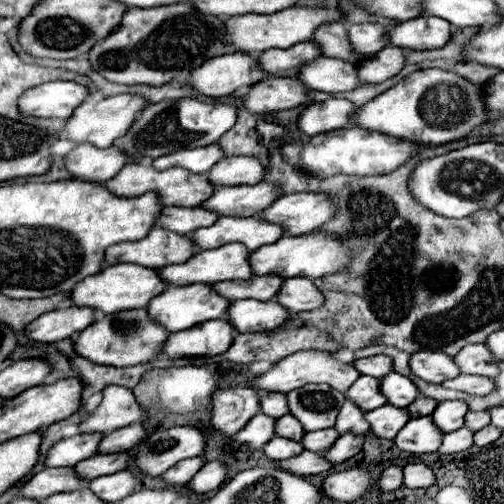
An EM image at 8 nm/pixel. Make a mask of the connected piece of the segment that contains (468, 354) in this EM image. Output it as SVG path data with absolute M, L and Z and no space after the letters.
M469 344L457 356L455 362L459 364L463 374L479 374L495 378L499 374L497 358L489 352L485 344Z

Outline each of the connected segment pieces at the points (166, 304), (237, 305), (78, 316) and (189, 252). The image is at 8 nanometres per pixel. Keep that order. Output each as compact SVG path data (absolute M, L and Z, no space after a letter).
M191 284L189 288L167 288L163 294L155 296L149 302L147 310L149 316L155 318L169 332L179 332L213 318L225 318L225 308L229 308L229 304L231 300L221 300L221 296L213 292L211 284Z
M249 298L249 300L235 300L227 310L227 316L239 332L269 332L285 324L291 312L275 300L261 302Z
M61 306L57 310L45 312L37 320L33 320L25 332L31 340L37 342L59 342L83 332L95 320L93 308L81 306Z
M153 228L147 238L137 242L121 242L107 248L105 262L121 264L133 262L147 268L163 268L165 264L179 264L195 254L195 244L189 236L177 236L165 232L165 228Z

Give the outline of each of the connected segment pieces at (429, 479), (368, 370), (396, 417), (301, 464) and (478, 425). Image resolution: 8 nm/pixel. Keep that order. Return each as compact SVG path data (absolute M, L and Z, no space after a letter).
M407 464L403 468L403 484L407 488L429 488L435 484L435 474L427 464Z
M385 354L355 360L353 366L361 374L369 374L369 376L375 376L375 378L381 378L381 376L387 376L389 372L393 372L393 360L389 356L385 356Z
M385 404L377 410L365 412L365 418L371 424L373 434L377 434L379 438L393 440L397 432L409 422L411 416L407 408L393 408L393 404Z
M305 450L303 454L293 456L289 460L281 460L281 462L277 462L277 466L285 468L291 474L297 474L297 476L321 474L321 472L329 472L333 468L333 464L329 464L329 460L325 460L323 454L311 452L311 450Z
M481 410L481 412L467 412L465 416L465 426L469 426L471 430L481 430L489 424L489 412Z

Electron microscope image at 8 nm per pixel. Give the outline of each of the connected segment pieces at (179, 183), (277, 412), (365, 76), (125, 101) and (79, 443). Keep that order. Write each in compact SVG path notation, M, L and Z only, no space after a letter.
M127 164L115 178L111 178L105 186L109 186L109 190L117 196L141 196L145 192L159 192L161 194L161 202L165 206L201 206L205 200L209 200L209 196L213 196L215 192L215 184L211 184L211 180L203 174L195 174L189 172L185 168L167 168L167 170L155 170L153 166L143 166L143 164Z
M263 394L261 396L261 410L273 418L281 418L281 416L289 414L287 396L285 394Z
M385 46L377 56L365 58L365 62L359 64L359 78L365 84L377 84L383 80L389 80L397 76L405 66L405 50L399 46Z
M117 94L117 96L111 96L111 98L103 98L99 102L93 102L93 100L83 102L73 112L73 116L65 122L63 130L59 132L59 138L67 138L67 140L73 140L77 144L89 142L97 148L109 148L117 138L125 136L125 130L129 130L133 126L133 120L137 120L139 112L147 104L149 102L139 94Z
M77 434L57 442L49 454L45 464L47 466L77 466L81 460L87 460L97 454L97 444L101 442L101 434Z

